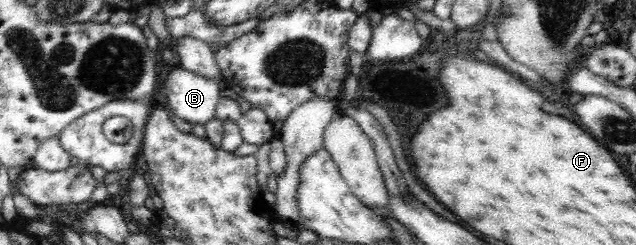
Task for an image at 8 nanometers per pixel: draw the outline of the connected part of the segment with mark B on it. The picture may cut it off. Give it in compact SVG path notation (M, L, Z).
M178 67L169 73L164 86L175 117L191 125L204 126L217 119L216 107L222 98L217 82Z

